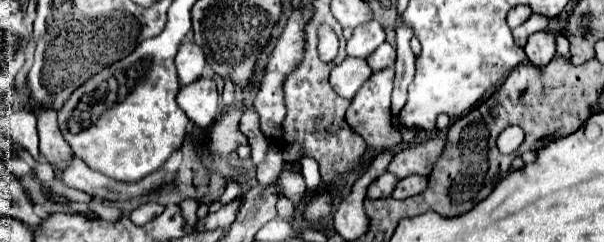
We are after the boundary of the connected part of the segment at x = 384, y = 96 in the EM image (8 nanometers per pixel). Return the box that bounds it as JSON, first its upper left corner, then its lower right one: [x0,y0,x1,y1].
[346,67,406,151]

